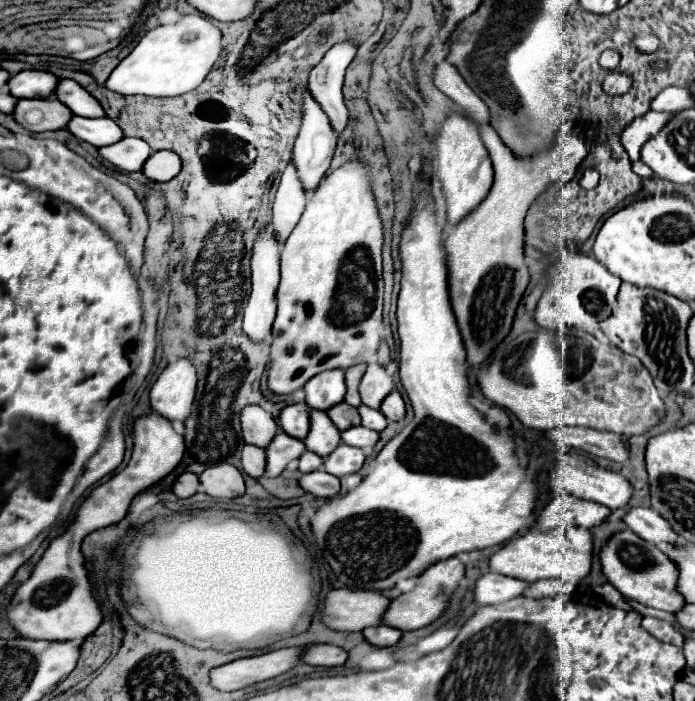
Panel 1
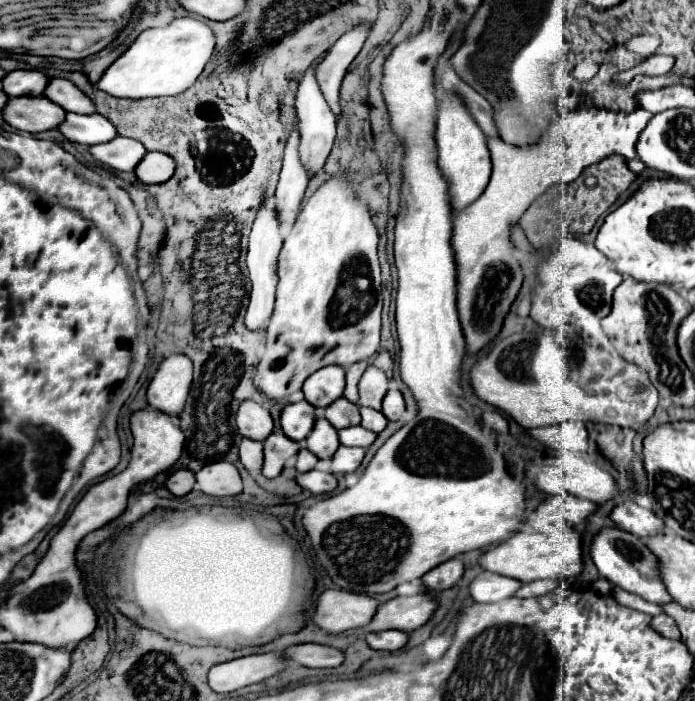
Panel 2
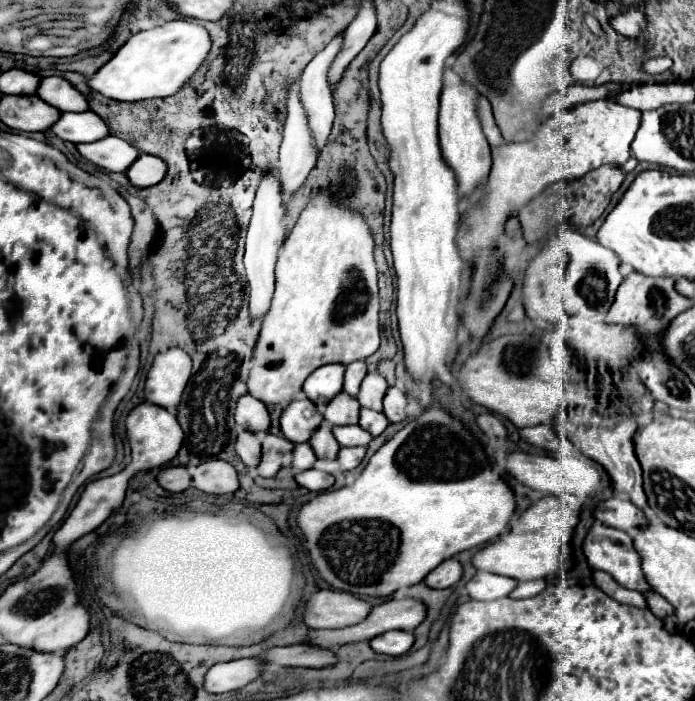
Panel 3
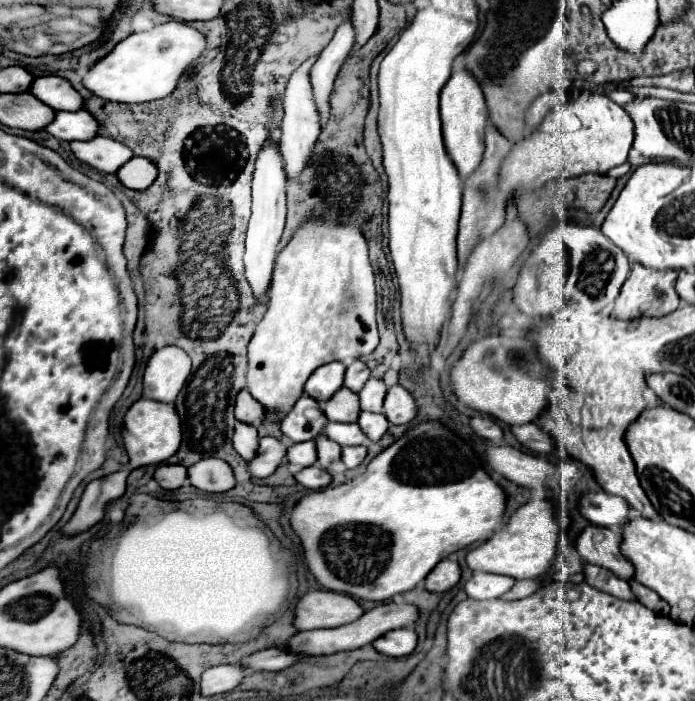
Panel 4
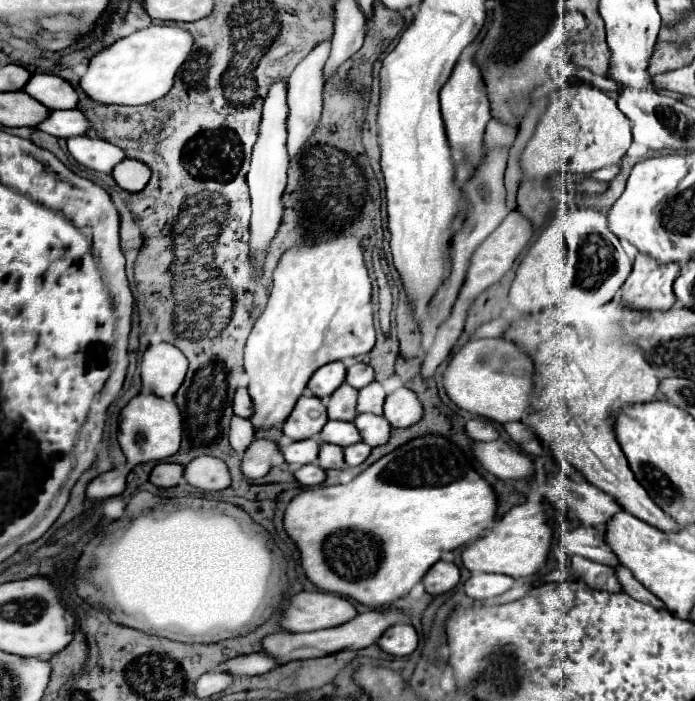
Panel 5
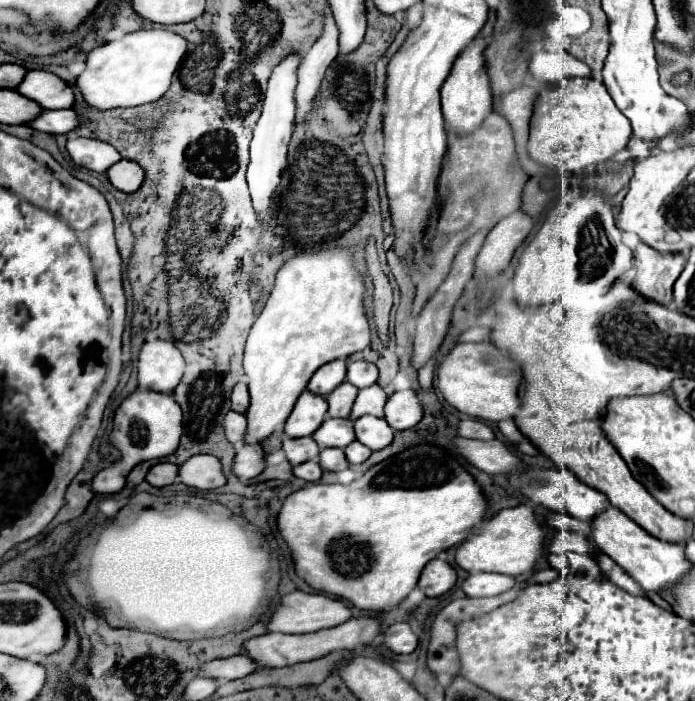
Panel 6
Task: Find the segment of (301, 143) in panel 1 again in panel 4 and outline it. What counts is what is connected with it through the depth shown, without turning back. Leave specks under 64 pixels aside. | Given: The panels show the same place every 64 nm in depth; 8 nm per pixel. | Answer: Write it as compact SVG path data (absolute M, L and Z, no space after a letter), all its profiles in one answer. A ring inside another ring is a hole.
M348 14L344 18L344 22L336 28L334 38L330 40L330 44L322 50L320 60L314 64L310 78L312 78L312 86L314 86L314 98L318 102L318 110L320 110L320 124L326 124L328 120L328 98L336 80L336 74L340 70L340 66L346 62L346 58L350 56L352 48L354 48L356 36L352 30L352 14Z

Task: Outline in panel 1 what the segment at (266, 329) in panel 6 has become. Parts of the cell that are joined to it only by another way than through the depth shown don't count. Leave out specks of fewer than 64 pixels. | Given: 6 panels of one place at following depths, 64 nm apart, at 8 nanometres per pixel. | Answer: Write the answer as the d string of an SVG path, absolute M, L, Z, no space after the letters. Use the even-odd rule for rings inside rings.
M348 162L320 182L308 198L300 222L286 238L280 256L278 312L272 324L272 354L266 376L268 390L274 394L292 394L318 372L330 368L346 370L374 358L382 332L382 296L382 224L370 192L368 168L360 162Z

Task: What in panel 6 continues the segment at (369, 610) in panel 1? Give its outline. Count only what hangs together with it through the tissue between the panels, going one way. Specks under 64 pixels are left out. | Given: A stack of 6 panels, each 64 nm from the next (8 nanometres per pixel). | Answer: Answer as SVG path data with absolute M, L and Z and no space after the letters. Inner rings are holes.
M294 590L280 598L280 604L268 622L268 632L308 634L334 628L346 620L350 620L350 610L342 600Z

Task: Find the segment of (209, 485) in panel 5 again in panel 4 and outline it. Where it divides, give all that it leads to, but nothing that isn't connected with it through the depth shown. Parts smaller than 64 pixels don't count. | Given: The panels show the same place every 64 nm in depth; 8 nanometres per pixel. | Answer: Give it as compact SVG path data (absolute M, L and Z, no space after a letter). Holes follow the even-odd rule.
M204 458L188 468L188 480L202 492L226 492L234 488L234 472L220 458Z

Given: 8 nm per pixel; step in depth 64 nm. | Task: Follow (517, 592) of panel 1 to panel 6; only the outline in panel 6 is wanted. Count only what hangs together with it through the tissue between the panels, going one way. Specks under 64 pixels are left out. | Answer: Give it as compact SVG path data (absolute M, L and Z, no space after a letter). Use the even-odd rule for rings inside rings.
M476 572L468 573L469 576L462 584L462 590L466 596L472 598L482 598L482 596L498 596L506 590L510 590L516 582L512 576L508 574L500 574L500 572Z

